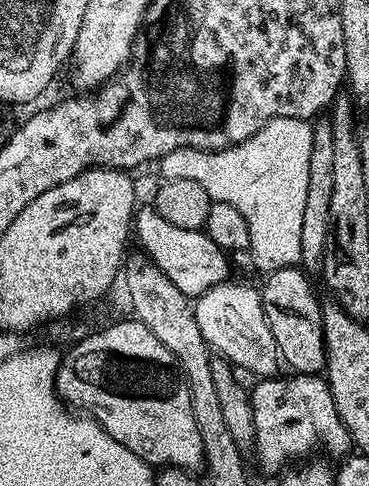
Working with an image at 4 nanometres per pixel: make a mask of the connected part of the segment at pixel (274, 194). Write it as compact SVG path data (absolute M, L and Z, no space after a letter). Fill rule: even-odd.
M272 119L246 141L220 151L179 147L159 160L164 179L193 179L206 189L214 203L234 205L250 228L250 255L260 262L261 272L294 267L301 262L299 242L310 180L313 124L306 119Z

